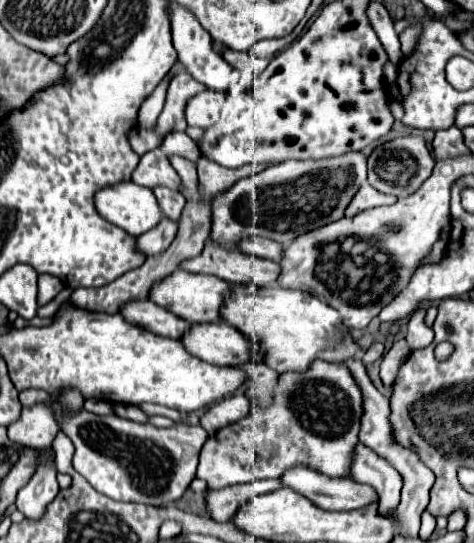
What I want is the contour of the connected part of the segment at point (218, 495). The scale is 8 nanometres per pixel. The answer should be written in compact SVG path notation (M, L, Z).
M256 480L250 484L238 484L230 488L220 488L220 490L208 490L206 494L206 506L208 514L216 522L228 522L232 514L250 498L268 494L282 488L278 480Z

